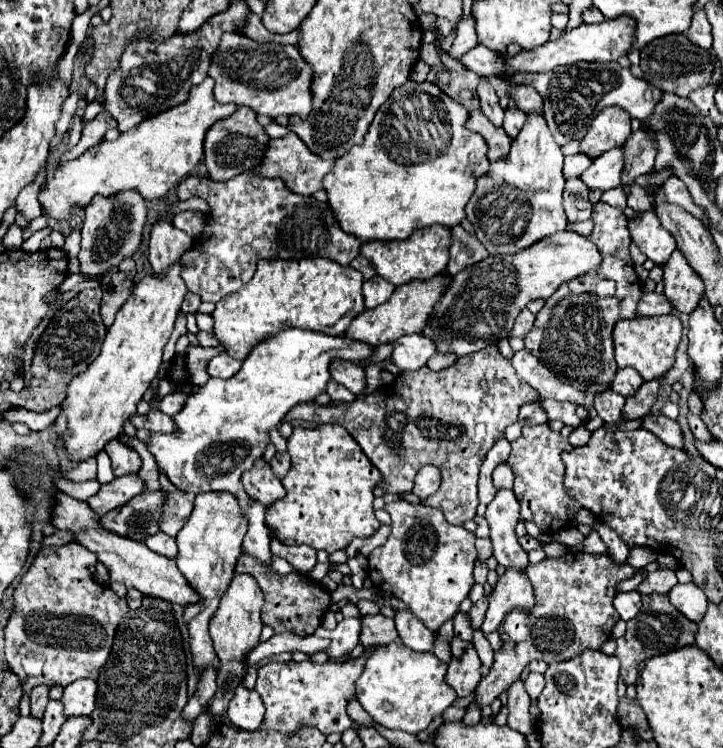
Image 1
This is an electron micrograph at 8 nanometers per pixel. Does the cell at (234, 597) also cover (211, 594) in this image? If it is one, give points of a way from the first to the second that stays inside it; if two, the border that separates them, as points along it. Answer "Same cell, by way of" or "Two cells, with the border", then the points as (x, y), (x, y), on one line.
Two cells, with the border (217, 669), (220, 660), (217, 658), (214, 646), (212, 645), (209, 624), (214, 613), (218, 610), (220, 601), (228, 590), (235, 574)

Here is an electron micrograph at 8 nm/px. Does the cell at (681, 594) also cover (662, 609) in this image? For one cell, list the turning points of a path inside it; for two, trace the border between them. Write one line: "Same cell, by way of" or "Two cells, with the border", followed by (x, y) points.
Two cells, with the border (668, 594), (670, 603), (682, 615), (685, 615), (690, 621), (697, 624)

